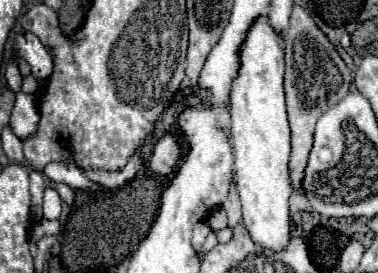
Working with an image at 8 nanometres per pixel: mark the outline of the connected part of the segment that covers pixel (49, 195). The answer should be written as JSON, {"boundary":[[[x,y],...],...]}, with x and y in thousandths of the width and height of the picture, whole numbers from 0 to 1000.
{"boundary":[[[124,685],[119,714],[114,714],[114,795],[119,802],[156,802],[161,766],[167,766],[167,736],[161,736],[156,707],[146,692]]]}

